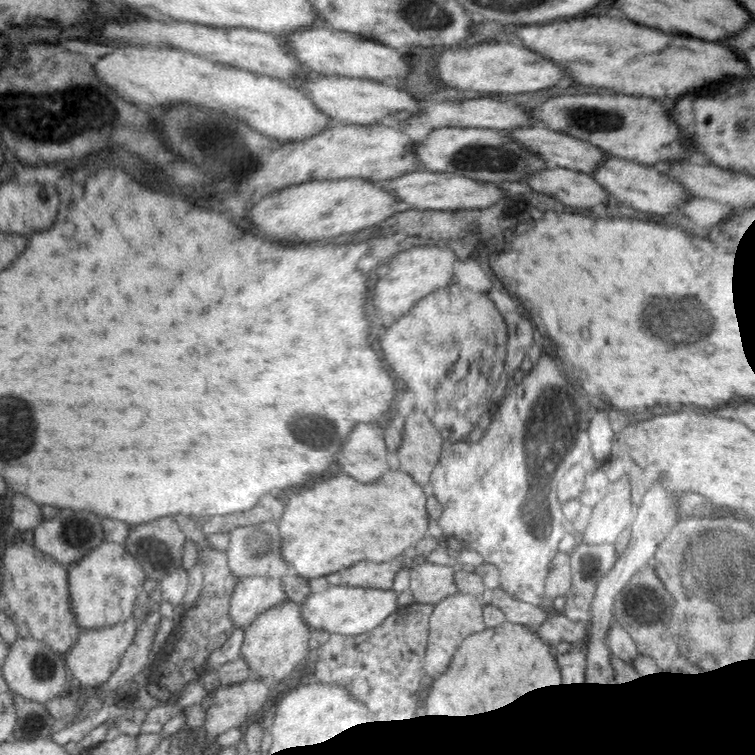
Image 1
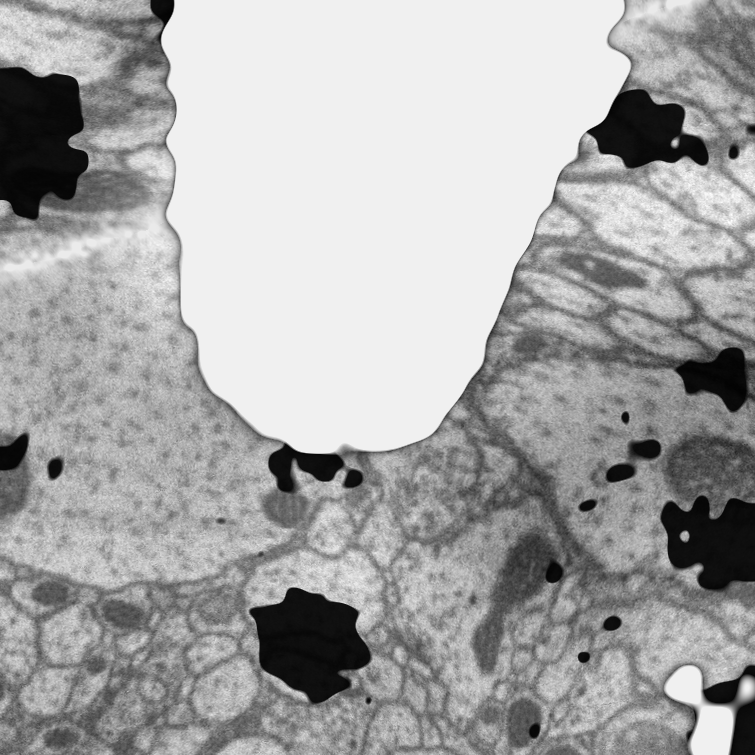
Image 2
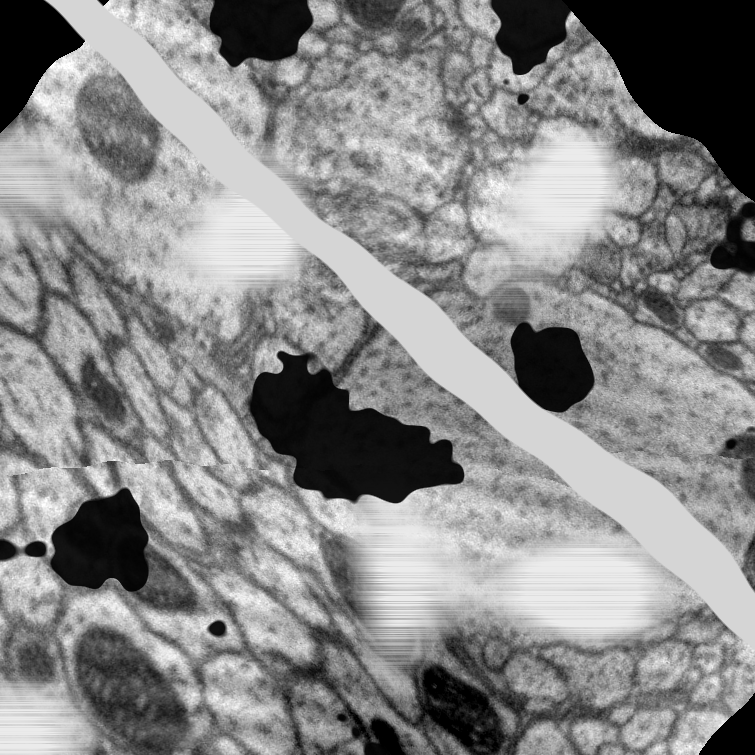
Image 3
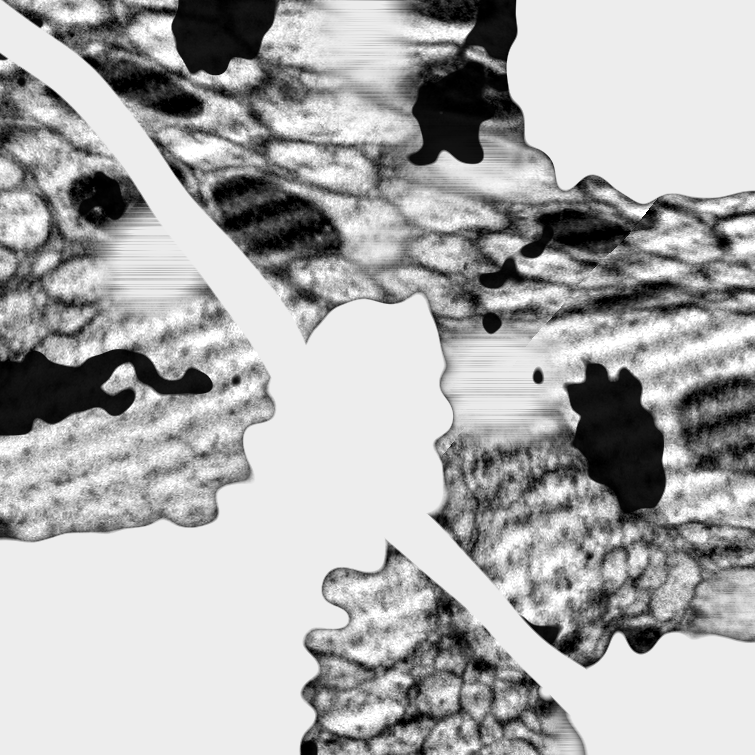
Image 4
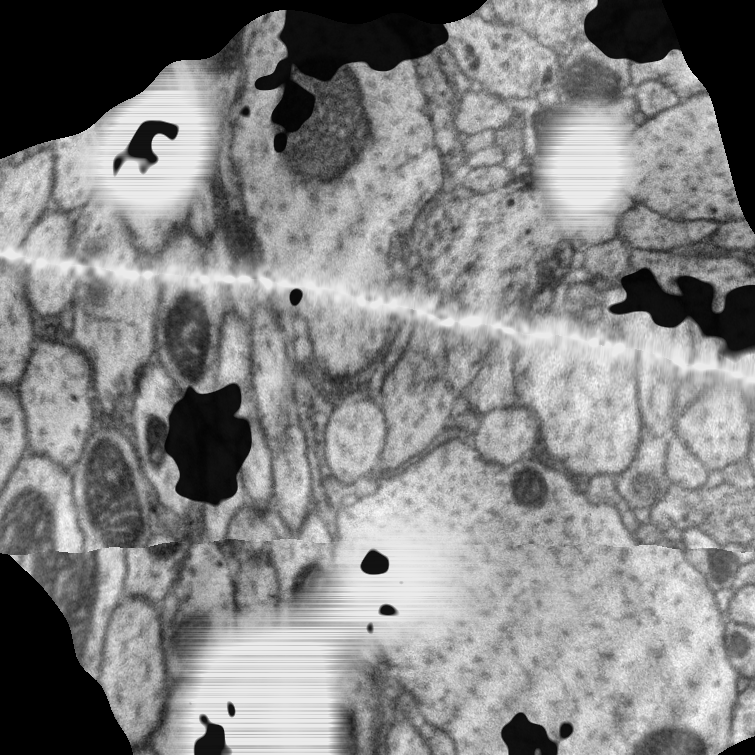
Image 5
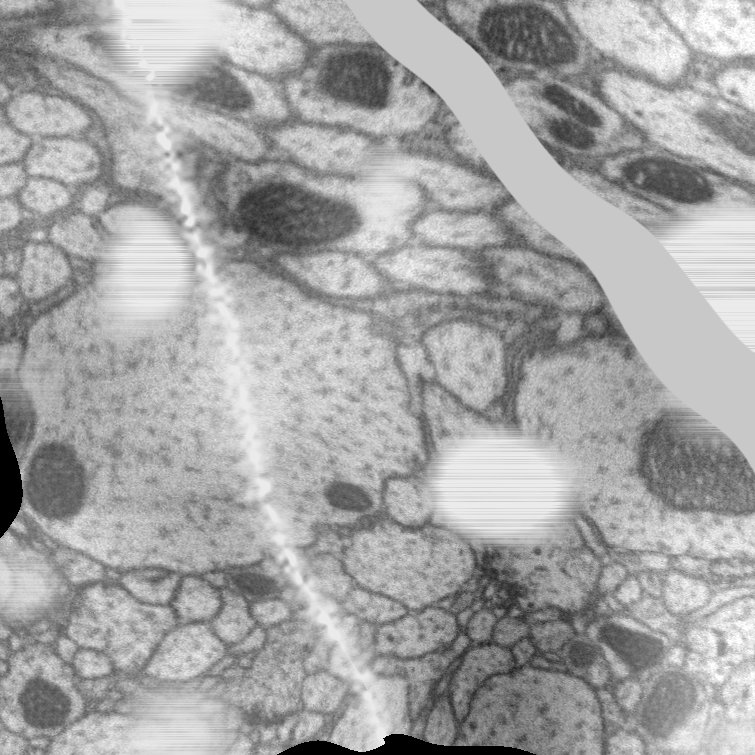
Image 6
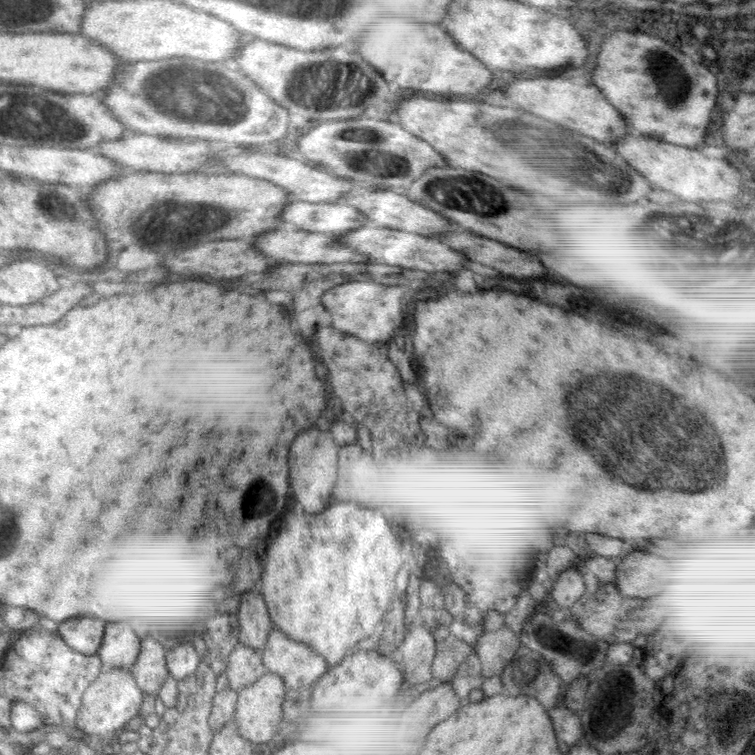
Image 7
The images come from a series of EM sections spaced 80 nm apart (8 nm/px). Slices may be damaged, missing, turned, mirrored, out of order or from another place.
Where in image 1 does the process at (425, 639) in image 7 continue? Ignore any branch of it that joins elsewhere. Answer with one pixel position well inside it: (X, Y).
(432, 583)

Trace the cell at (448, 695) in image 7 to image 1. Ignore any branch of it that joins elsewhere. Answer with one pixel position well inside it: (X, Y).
(460, 616)

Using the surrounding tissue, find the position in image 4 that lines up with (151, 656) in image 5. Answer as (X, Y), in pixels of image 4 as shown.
(286, 50)

